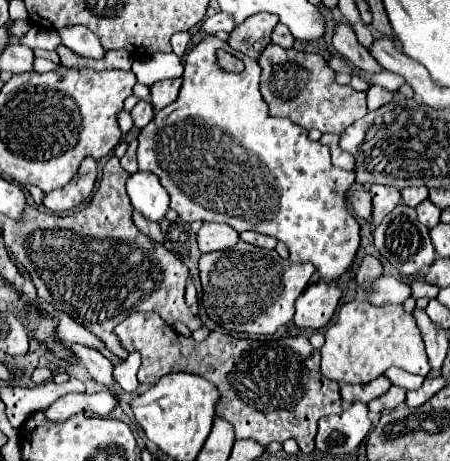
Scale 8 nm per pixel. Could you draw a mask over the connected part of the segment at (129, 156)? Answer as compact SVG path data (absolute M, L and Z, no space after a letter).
M131 140L131 142L129 142L129 150L127 150L127 152L125 152L125 156L121 158L121 166L123 166L129 174L133 174L133 172L137 170L135 150L137 150L137 140Z

